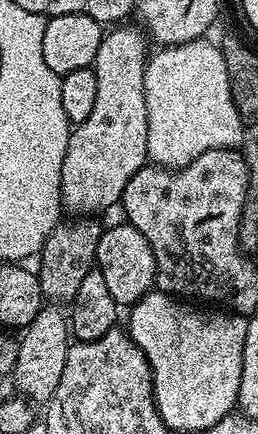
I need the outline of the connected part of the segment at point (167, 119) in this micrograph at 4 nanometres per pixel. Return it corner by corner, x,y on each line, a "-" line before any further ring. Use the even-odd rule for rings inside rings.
203,38
171,44
149,57
144,76
144,98
148,110
146,155
155,165
177,170
200,154
217,148
237,147
240,118
234,106
221,47

